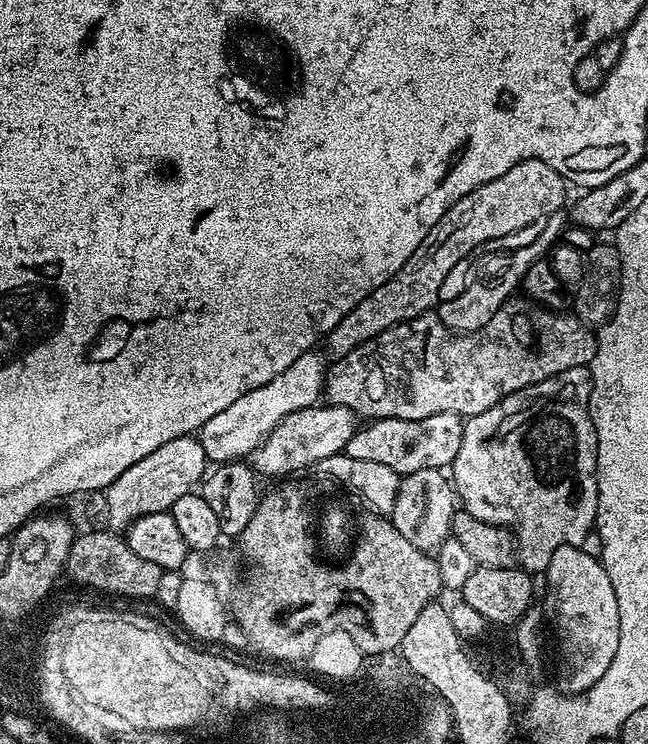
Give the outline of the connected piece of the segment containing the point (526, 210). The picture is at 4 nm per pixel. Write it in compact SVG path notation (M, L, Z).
M527 160L518 162L502 178L494 178L494 182L486 182L486 186L478 186L470 194L466 194L443 218L426 234L422 246L410 254L406 266L398 270L386 283L378 286L334 330L328 333L326 345L339 358L350 354L358 346L362 346L370 338L382 334L399 324L418 318L423 312L433 311L442 299L440 291L448 280L448 275L471 254L475 248L483 246L487 240L504 240L531 224L539 225L548 217L557 215L564 204L564 188L566 181L546 162Z

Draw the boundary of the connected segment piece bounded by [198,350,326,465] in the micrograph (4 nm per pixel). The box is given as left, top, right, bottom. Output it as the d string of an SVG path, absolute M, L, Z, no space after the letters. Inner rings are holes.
M313 350L302 354L302 358L286 366L278 378L270 378L266 386L258 386L258 390L242 394L242 398L237 398L232 405L226 406L226 410L214 414L210 422L201 426L198 439L208 461L213 465L243 461L251 457L255 448L270 435L274 426L278 426L278 422L282 422L282 418L286 418L286 414L317 407L326 375L326 363L318 352Z

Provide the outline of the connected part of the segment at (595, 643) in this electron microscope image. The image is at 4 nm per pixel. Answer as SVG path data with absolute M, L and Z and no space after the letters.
M567 544L566 546L558 546L558 550L554 550L554 554L550 558L546 569L546 577L548 576L548 608L547 615L550 617L550 624L557 628L556 644L560 647L560 660L564 663L564 688L568 694L583 694L589 688L594 686L594 682L598 682L598 678L602 678L602 674L606 674L606 670L610 670L610 662L614 662L614 653L618 650L618 630L620 629L620 619L618 618L618 598L614 598L614 586L610 586L610 574L606 574L604 565L600 563L595 555L592 556L588 552L583 552L583 547Z

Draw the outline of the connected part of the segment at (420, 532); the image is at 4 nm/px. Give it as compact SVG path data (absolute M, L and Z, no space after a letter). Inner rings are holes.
M427 468L401 477L388 518L395 529L416 549L434 552L451 535L455 511L455 489L449 477L439 468Z

